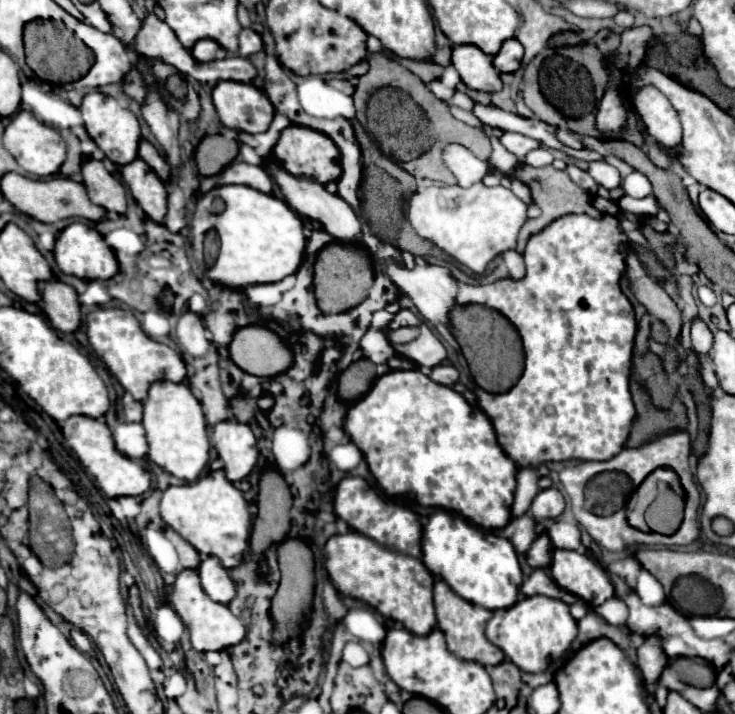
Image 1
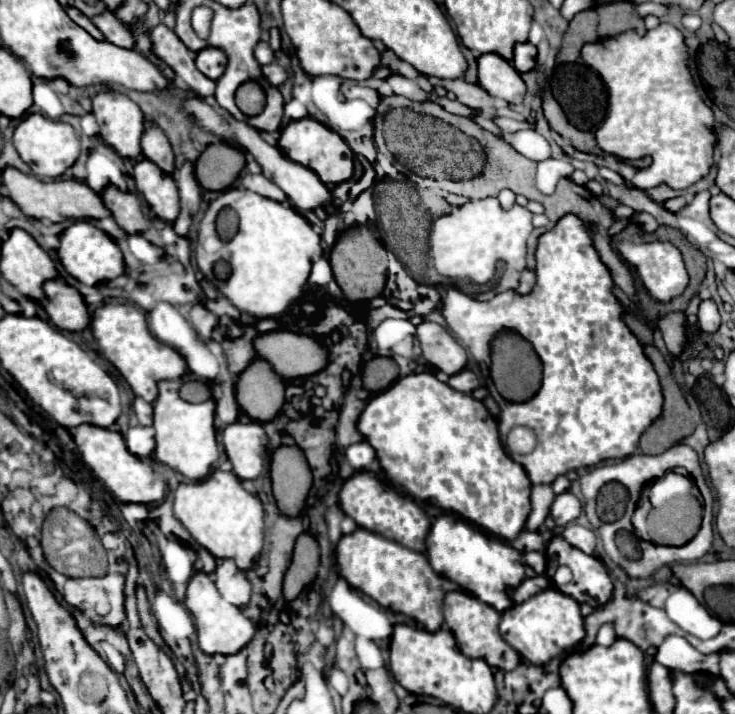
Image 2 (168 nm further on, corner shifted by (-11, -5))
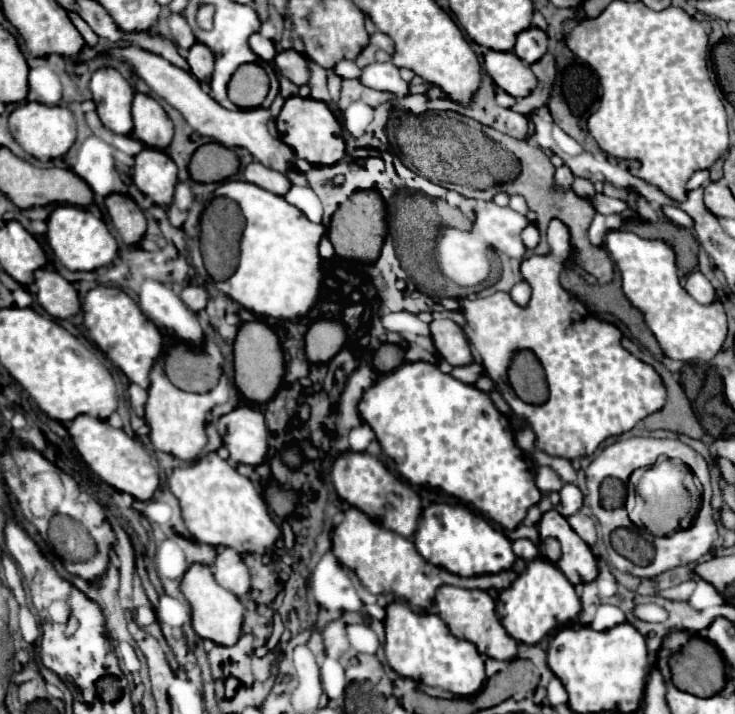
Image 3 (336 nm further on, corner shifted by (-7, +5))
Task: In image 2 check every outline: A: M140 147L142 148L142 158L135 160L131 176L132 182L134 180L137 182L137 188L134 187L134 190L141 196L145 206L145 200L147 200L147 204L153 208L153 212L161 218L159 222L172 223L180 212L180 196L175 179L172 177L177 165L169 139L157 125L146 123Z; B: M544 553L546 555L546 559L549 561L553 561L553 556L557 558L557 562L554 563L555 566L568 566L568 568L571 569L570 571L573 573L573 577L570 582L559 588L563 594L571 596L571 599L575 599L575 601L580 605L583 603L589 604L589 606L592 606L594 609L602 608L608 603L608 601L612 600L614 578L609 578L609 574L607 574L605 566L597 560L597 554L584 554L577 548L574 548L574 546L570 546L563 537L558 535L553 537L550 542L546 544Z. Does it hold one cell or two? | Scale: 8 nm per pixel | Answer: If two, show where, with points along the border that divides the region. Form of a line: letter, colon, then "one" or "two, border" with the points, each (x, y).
A: two, border (142, 157), (146, 157), (167, 174), (171, 175)
B: one

